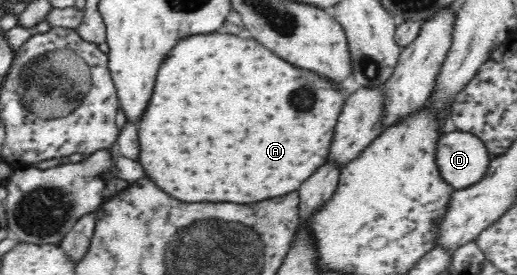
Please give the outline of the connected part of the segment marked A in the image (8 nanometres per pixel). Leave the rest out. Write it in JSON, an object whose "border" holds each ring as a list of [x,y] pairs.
{"border":[[[210,33],[210,35],[198,35],[198,37],[188,37],[182,43],[177,43],[170,55],[161,63],[157,71],[156,87],[154,95],[150,99],[150,105],[138,125],[138,135],[140,135],[140,163],[146,169],[146,175],[168,195],[186,201],[186,203],[256,203],[262,199],[272,199],[272,197],[282,197],[290,191],[296,191],[320,165],[326,163],[326,155],[330,153],[330,143],[334,135],[334,125],[340,117],[344,101],[344,90],[336,81],[326,75],[320,75],[313,70],[298,69],[290,65],[288,61],[276,57],[272,51],[262,47],[254,39],[242,39],[236,35],[222,35],[222,33]]]}

